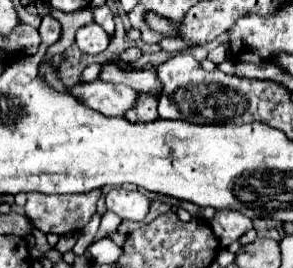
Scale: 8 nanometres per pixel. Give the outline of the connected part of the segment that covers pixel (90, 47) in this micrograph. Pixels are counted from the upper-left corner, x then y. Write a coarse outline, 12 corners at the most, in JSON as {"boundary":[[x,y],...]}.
{"boundary":[[96,23],[76,31],[82,53],[102,53],[110,35]]}

